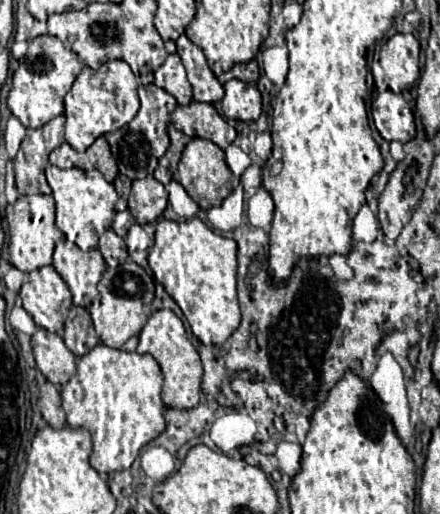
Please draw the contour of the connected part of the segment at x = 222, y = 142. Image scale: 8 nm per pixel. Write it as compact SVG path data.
M190 102L188 106L178 106L172 114L172 124L186 136L212 140L220 148L226 148L238 135L236 129L216 112L216 108L206 102Z

